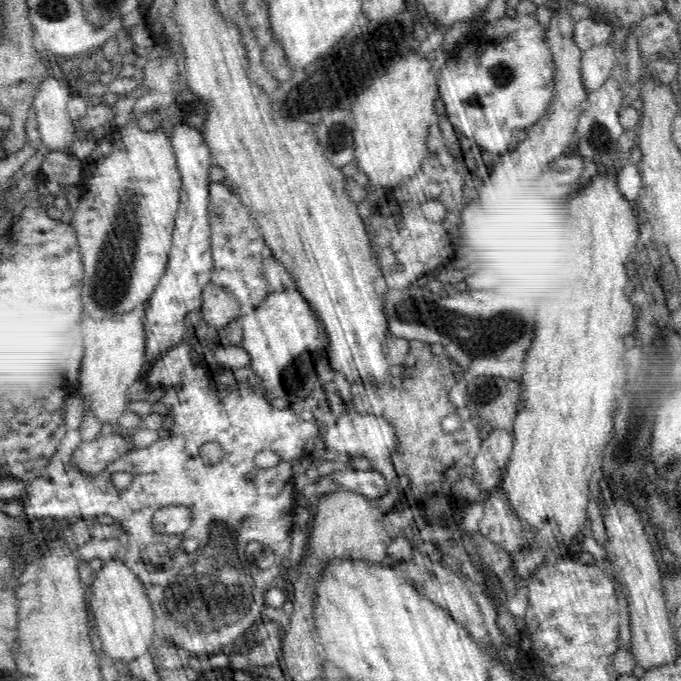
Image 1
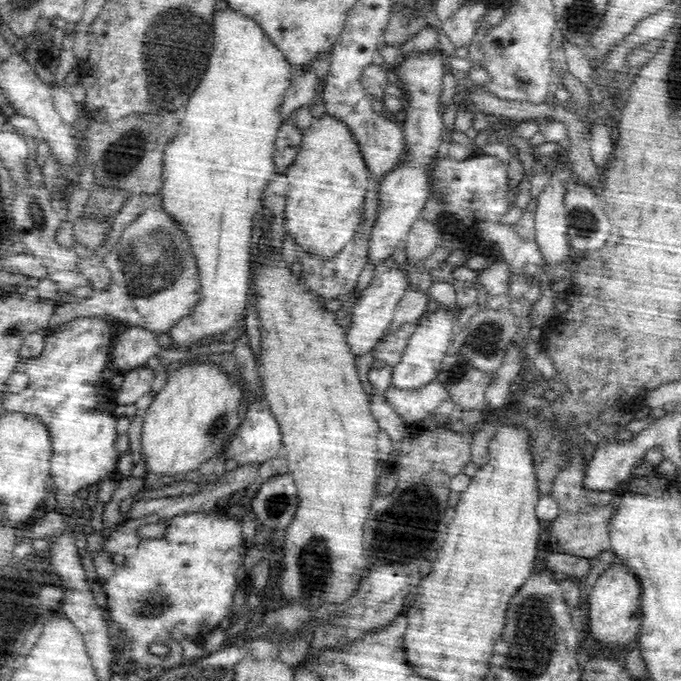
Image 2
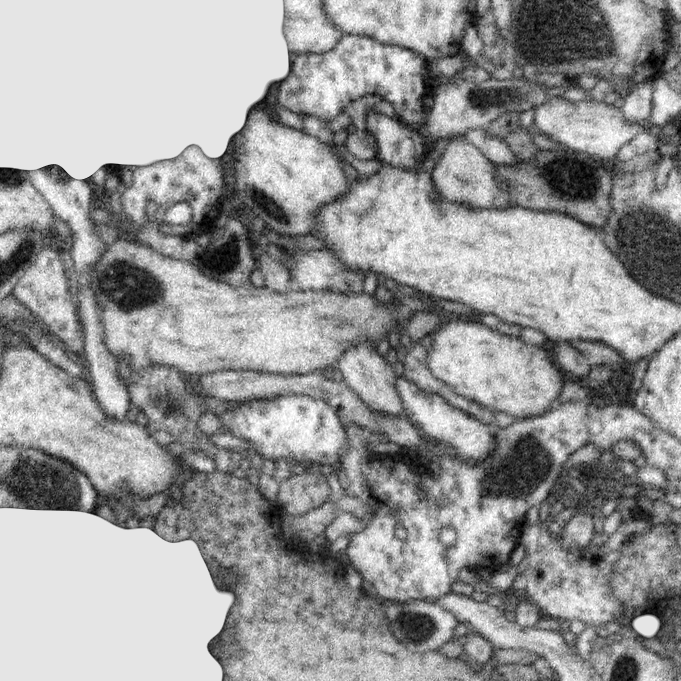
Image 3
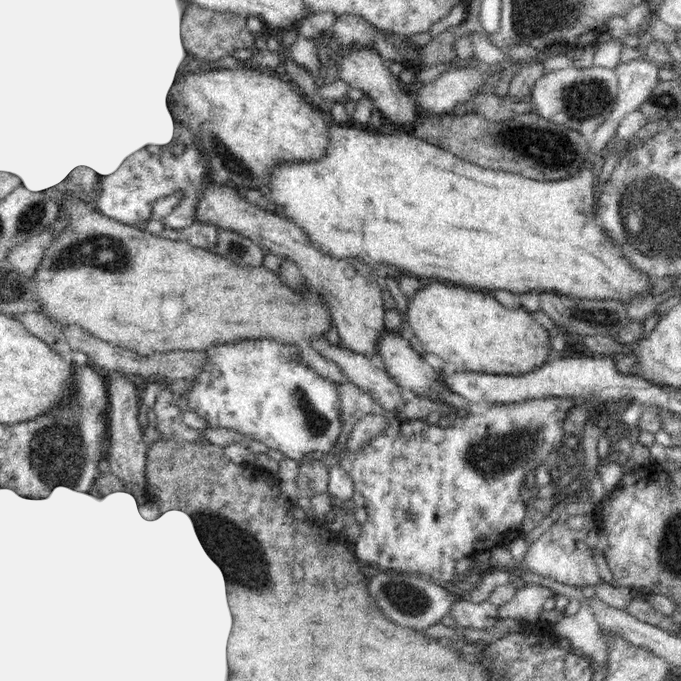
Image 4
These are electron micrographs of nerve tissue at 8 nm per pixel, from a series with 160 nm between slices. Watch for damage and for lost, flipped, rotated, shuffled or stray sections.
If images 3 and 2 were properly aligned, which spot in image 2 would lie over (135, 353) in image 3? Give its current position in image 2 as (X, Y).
(377, 570)

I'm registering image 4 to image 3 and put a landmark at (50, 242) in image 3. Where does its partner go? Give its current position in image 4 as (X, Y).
(55, 223)

